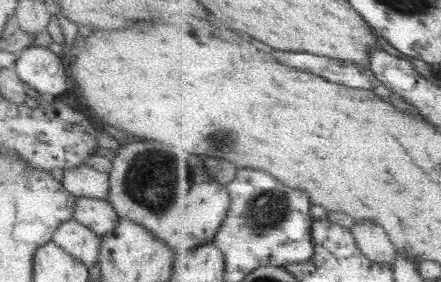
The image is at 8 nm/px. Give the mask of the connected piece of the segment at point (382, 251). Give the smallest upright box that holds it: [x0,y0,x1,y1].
[352,221,397,263]

